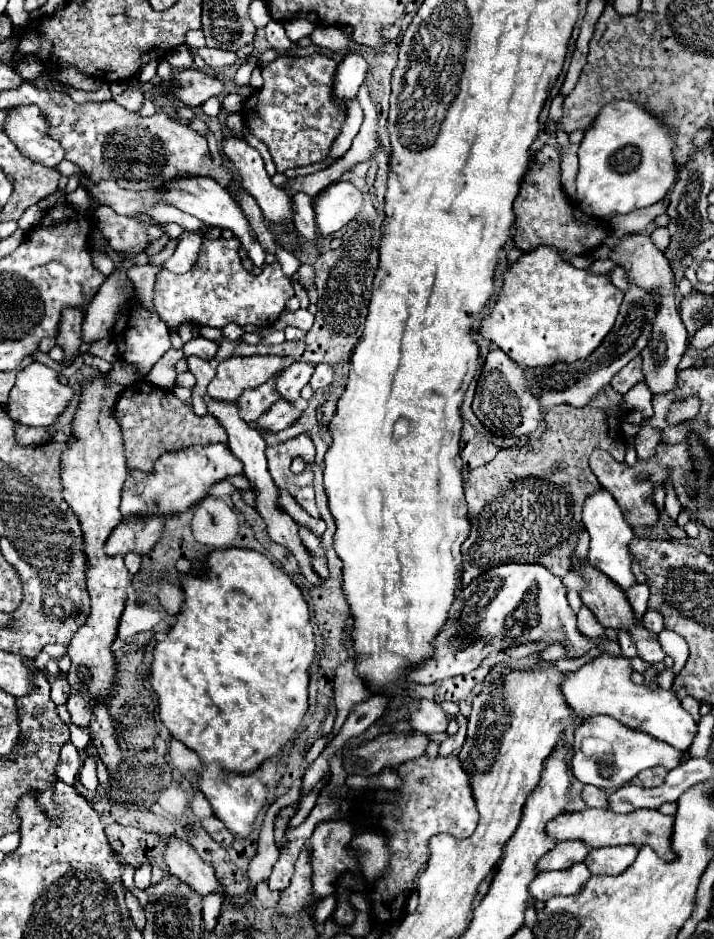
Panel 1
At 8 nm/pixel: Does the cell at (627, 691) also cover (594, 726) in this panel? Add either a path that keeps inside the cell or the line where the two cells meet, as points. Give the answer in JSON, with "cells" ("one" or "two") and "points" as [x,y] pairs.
{"cells":"two","points":[[579,721],[594,717],[595,715],[608,715],[610,718],[617,719],[618,722],[623,723],[623,725],[643,733]]}

